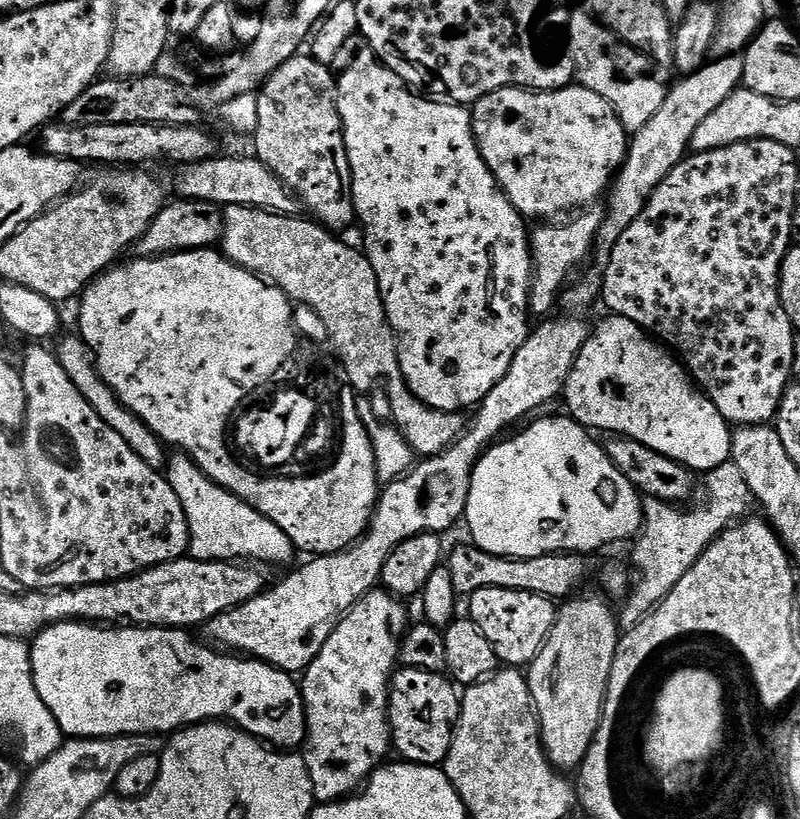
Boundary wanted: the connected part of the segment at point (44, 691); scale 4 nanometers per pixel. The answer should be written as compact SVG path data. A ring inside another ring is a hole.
M69 622L67 624L51 624L49 628L43 628L36 637L31 641L30 647L32 649L32 677L34 678L34 686L38 690L38 694L42 698L42 702L46 702L46 706L50 710L50 714L54 714L54 718L58 722L58 726L63 730L65 737L77 738L84 737L86 739L102 739L108 736L126 736L126 735L150 735L152 733L172 734L181 728L187 728L189 724L202 724L205 722L227 722L243 732L249 732L251 736L255 736L257 740L263 742L268 746L275 746L280 750L296 750L303 745L304 737L308 735L308 727L306 726L306 718L304 717L304 694L299 683L296 684L291 675L286 672L280 672L274 666L264 664L260 660L245 658L240 654L229 654L224 650L217 650L215 647L209 646L207 643L198 641L192 637L191 631L183 628L134 628L131 626L97 626L95 624L85 624L83 622Z

